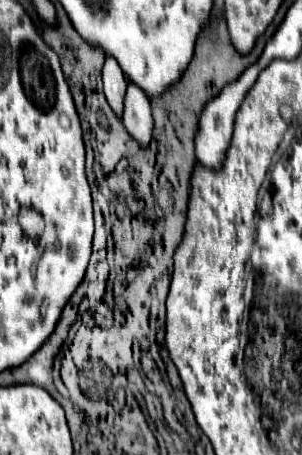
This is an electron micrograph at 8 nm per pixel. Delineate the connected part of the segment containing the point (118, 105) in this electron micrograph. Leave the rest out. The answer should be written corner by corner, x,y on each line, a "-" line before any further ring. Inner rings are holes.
107,56
107,58
105,58
103,84
105,84
105,96
107,96
109,106
113,108
113,112
115,112
117,116
121,116
127,80
125,80
125,74
123,74
119,62
117,62
113,56

